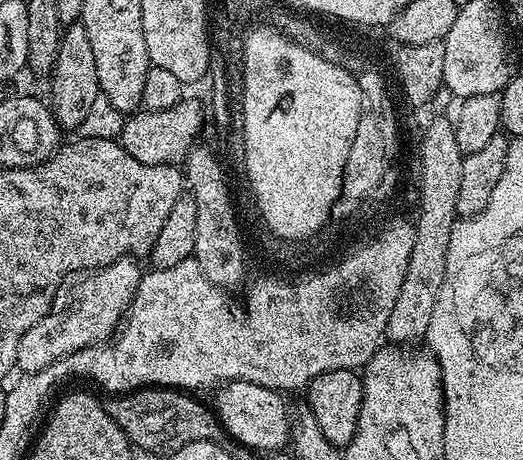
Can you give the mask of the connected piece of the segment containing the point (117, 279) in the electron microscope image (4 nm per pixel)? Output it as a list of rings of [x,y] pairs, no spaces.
[[[132,257],[119,259],[98,268],[97,271],[73,278],[69,287],[61,286],[55,292],[52,305],[46,314],[37,323],[30,325],[22,341],[18,341],[16,367],[24,373],[41,371],[46,369],[46,365],[78,349],[86,349],[93,343],[111,340],[127,316],[140,284],[142,268],[136,263],[139,262]]]

